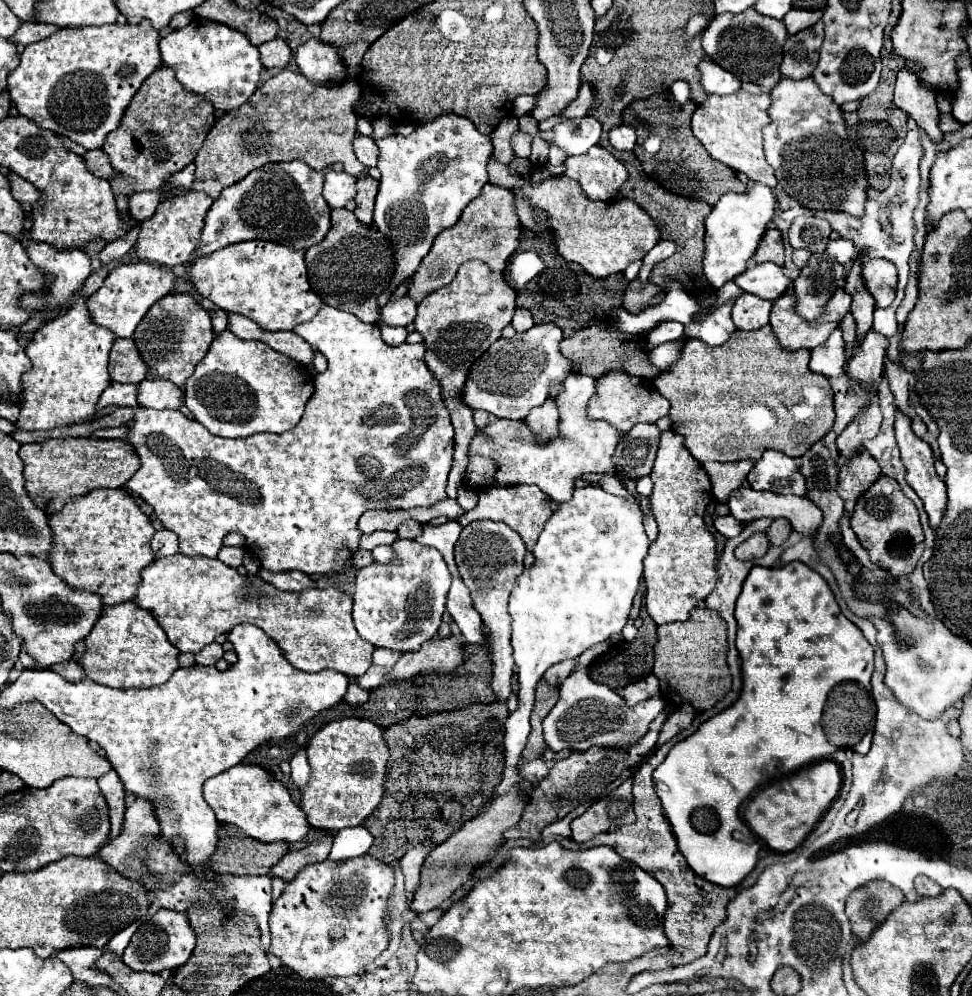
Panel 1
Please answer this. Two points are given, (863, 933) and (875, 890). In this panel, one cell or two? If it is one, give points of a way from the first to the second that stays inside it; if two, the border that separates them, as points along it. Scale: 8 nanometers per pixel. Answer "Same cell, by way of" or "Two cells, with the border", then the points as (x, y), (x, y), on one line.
Same cell, by way of (868, 912)

